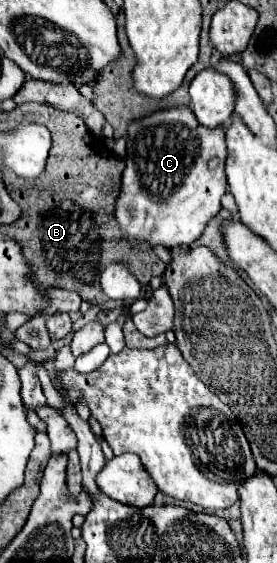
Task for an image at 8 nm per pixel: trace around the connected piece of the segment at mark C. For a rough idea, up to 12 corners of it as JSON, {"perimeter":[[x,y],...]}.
{"perimeter":[[128,127],[114,213],[132,249],[194,243],[228,191],[224,129]]}

